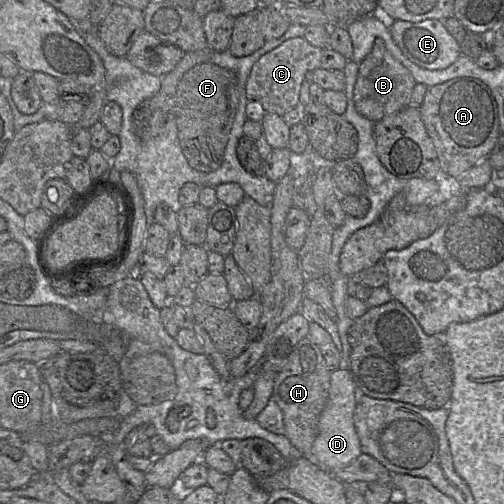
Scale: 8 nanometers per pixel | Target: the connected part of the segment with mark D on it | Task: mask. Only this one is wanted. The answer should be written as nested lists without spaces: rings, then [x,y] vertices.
[[[338,368],[331,371],[329,399],[319,418],[317,436],[309,457],[330,473],[340,471],[362,453],[353,418],[356,406],[355,387],[350,370]]]

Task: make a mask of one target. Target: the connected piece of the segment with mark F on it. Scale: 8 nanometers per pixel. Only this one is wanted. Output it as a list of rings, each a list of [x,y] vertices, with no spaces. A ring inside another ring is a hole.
[[[205,62],[184,74],[173,98],[173,117],[183,155],[191,166],[205,172],[219,167],[238,107],[239,81],[234,71]]]

